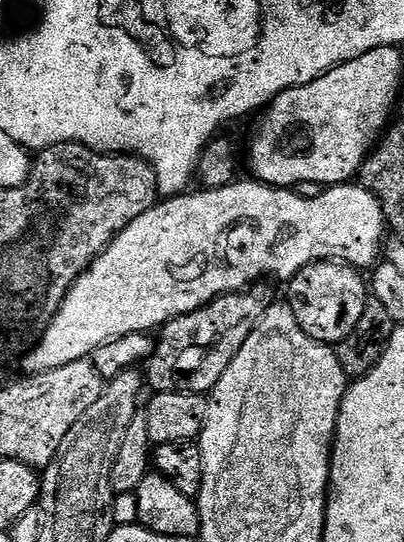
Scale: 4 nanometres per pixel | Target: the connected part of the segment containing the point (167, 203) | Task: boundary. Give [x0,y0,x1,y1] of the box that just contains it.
[21,179,388,374]

